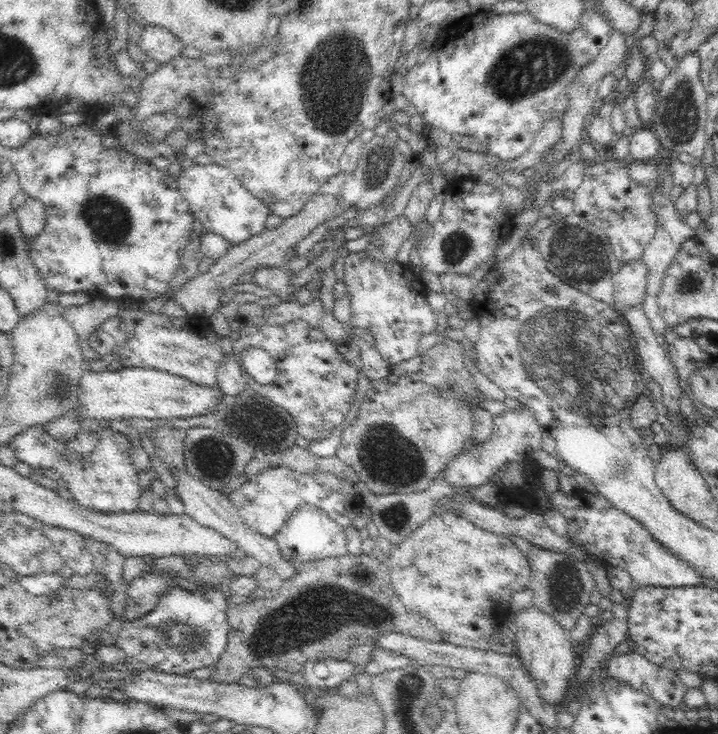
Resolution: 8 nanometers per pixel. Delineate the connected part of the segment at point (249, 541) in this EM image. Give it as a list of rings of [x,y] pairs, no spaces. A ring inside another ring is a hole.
[[[170,468],[170,472],[177,482],[175,489],[184,504],[186,515],[190,516],[196,523],[206,528],[211,528],[222,534],[226,539],[236,543],[237,548],[243,550],[250,557],[254,556],[262,566],[274,569],[283,580],[294,574],[296,562],[291,559],[284,559],[280,555],[279,546],[274,537],[268,538],[244,524],[242,518],[233,508],[228,496],[221,493],[220,490],[206,486],[186,469]]]

